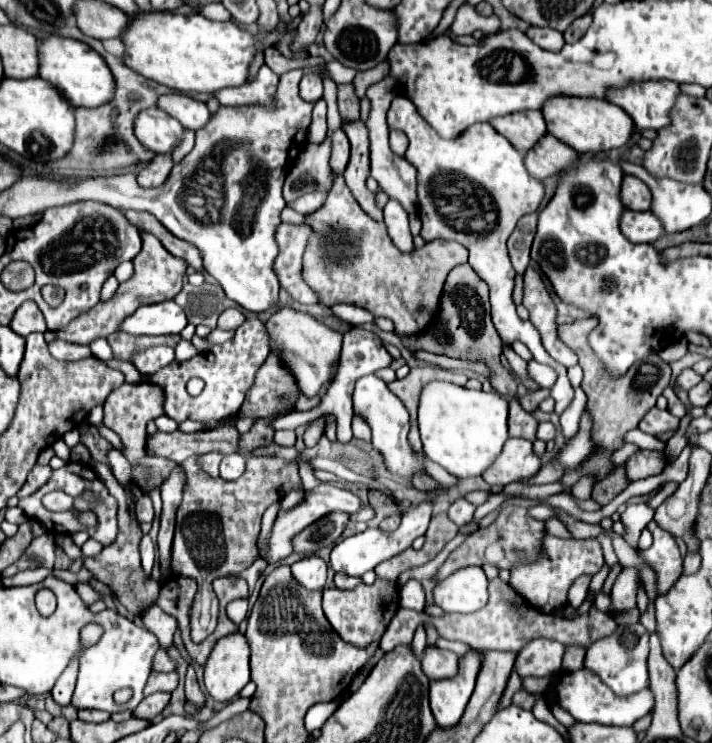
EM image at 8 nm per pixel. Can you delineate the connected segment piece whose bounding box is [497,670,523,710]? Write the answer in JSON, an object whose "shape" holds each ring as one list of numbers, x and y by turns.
{"shape":[[513,670,511,678,509,678,509,682,507,682,507,688,505,688,505,692,503,692,503,698,499,700,497,710,503,710,503,706,511,706,511,698,513,698,513,694,519,692,519,690,523,690,523,678,521,678,519,674,515,674,515,670]]}

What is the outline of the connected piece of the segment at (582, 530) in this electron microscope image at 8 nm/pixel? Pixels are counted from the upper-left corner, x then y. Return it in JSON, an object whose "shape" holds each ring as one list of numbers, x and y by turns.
{"shape":[[567,514,561,518,561,522,569,528,569,532,575,538,595,538,599,534,605,534,605,530,599,524,585,524,585,522,577,522,573,518,569,518]]}

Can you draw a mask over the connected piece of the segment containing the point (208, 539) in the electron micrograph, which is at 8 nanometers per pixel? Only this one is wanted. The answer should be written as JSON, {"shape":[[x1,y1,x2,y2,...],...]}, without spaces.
{"shape":[[187,458,185,462,187,482,183,490,183,502,177,510,171,570,175,574,195,578,199,584,191,608,191,638,201,642,217,626,219,604,211,592,211,582,219,576,241,574,259,558,257,536,261,530,263,512,289,492,299,490,303,484,297,462,285,462,281,458,247,458,243,476,233,482,207,476,193,460,197,458]]}

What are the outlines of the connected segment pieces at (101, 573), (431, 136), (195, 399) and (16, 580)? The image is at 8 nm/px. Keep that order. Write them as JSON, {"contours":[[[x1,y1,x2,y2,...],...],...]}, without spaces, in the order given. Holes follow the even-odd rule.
{"contours":[[[97,462,97,464,95,464,95,472,97,472,97,476,105,482,105,486,109,488,109,492,111,492,111,494,117,498,117,502,119,502,119,534,117,534,117,540,115,540,113,544,105,546,99,556,87,558,87,560,85,560,85,566,93,572,93,576,95,576,97,580,105,582,105,584,117,594,117,598,121,600,121,604,123,604,129,612,139,614,139,610,143,610,145,606,149,606,149,604,153,604,153,602,157,600,159,590,161,590,161,584,155,582,155,580,151,580,151,578,145,578,145,574,143,574,143,570,141,570,139,542,141,542,141,538,143,538,143,532,141,532,139,522,137,522,137,518,135,518,135,502,125,494,125,488,115,480,113,472,111,472,105,464]],[[397,95,391,102,391,108,387,112,387,124,391,128,403,130,409,138,409,148,405,158,417,168,417,192,419,192,419,218,423,222,421,228,421,236,431,242,435,238,445,238,445,240,455,240,459,244,463,244,469,250,469,264,471,268,479,274,479,278,483,278,489,286,489,296,491,296,491,314,493,314,493,324,501,336,503,342,513,342,513,340,521,340,529,352,533,354,533,360,551,366,557,372,557,380,555,384,549,388,551,390,551,398,555,400,555,412,561,414,571,398,573,398,573,386,567,378,567,370,565,366,557,364,543,348,541,338,537,328,531,322,523,322,517,312,515,312,515,304,511,300,513,294,513,280,515,280,515,270,509,262,509,254,507,254,507,238,511,236,511,232,517,226,517,220,525,214,531,214,539,208,543,196,545,196,545,186,541,180,531,178,527,174,527,168,523,164,523,154,519,150,515,150,511,146,511,142,505,136,499,136,499,132,491,126,491,124,475,124,471,126,467,132,463,132,459,138,455,140,443,140,435,134,435,130,431,130,431,126,427,126,425,118,417,112,417,108,404,95]],[[253,316,253,318,247,318,243,322,243,326,239,326,235,330,235,336,229,342,213,346,209,352,197,354,185,362,173,360,163,370,157,370,155,374,151,374,149,382,163,388,163,394,165,394,163,410,177,424,181,424,185,420,199,420,199,422,207,422,211,418,221,420,221,418,239,414,239,408,247,396,247,390,253,386,255,374,257,374,259,366,263,366,263,362,267,360,269,350,271,350,269,332,265,328,265,322,261,322,259,318],[193,376,197,376,205,382,205,388,199,396,191,396,185,390,187,380]],[[35,568,35,570,23,570,23,572,17,572,15,576,11,578,3,578,3,584,5,586,23,586,23,584,37,584,37,582,43,582,47,576,51,576,53,570,47,570,47,568]]]}

